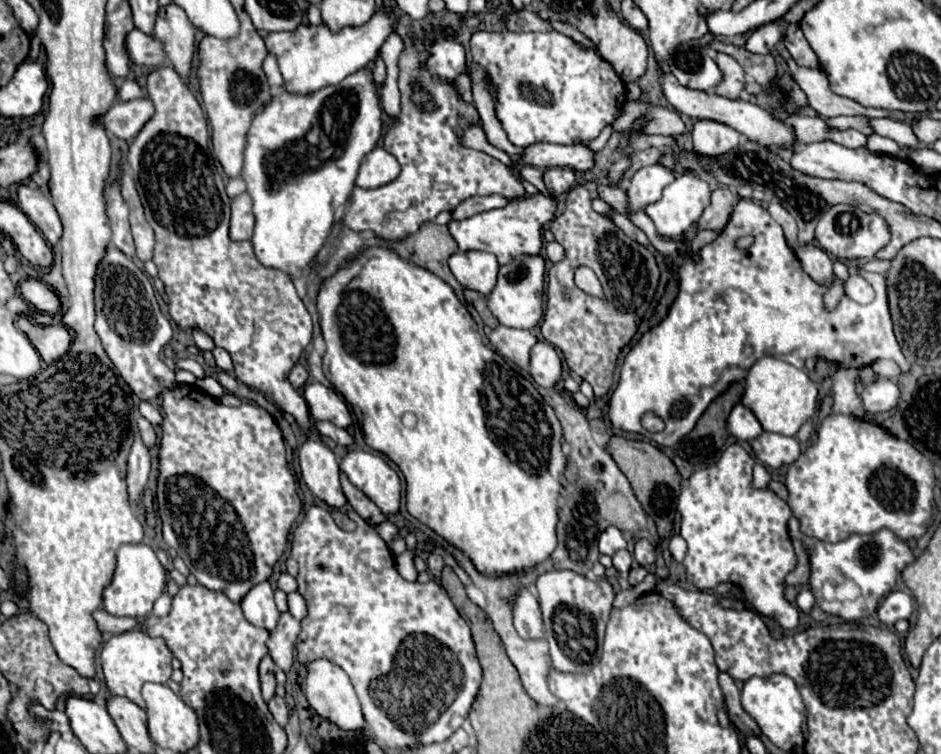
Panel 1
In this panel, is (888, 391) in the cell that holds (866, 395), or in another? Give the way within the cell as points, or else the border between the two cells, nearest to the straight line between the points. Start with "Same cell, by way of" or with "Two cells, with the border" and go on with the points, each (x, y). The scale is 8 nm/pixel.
Same cell, by way of (868, 397)

